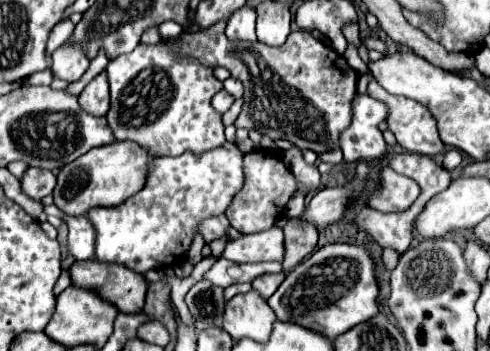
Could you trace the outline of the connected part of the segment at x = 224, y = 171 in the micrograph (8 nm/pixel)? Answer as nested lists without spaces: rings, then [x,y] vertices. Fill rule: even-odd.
[[[224,143],[222,147],[216,147],[216,149],[212,149],[212,151],[206,151],[206,153],[202,153],[202,155],[184,153],[184,155],[178,155],[178,157],[156,157],[156,161],[152,163],[152,169],[150,169],[150,173],[148,173],[148,181],[146,181],[146,185],[144,185],[142,191],[138,191],[136,195],[128,197],[124,203],[120,203],[120,205],[116,205],[116,207],[108,207],[108,209],[106,209],[106,207],[94,207],[94,209],[90,209],[90,211],[86,213],[88,221],[90,221],[90,223],[94,225],[94,229],[96,229],[96,259],[98,259],[98,261],[106,261],[106,263],[122,263],[122,265],[126,265],[126,267],[130,267],[132,271],[142,273],[142,275],[144,275],[146,271],[150,271],[150,269],[162,269],[162,267],[166,267],[168,259],[170,259],[170,265],[176,265],[178,261],[182,261],[182,259],[186,257],[188,249],[190,249],[192,237],[198,233],[198,229],[196,229],[198,223],[200,223],[202,219],[206,219],[206,217],[224,213],[224,209],[230,205],[230,201],[232,201],[232,197],[236,195],[236,191],[240,191],[242,181],[244,181],[244,175],[242,175],[242,157],[244,157],[244,153],[242,153],[234,143]]]

